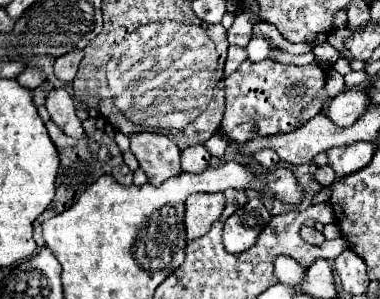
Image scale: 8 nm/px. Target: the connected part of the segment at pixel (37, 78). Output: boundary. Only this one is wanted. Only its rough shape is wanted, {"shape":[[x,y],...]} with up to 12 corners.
{"shape":[[40,67],[22,71],[16,79],[28,89],[46,81]]}

